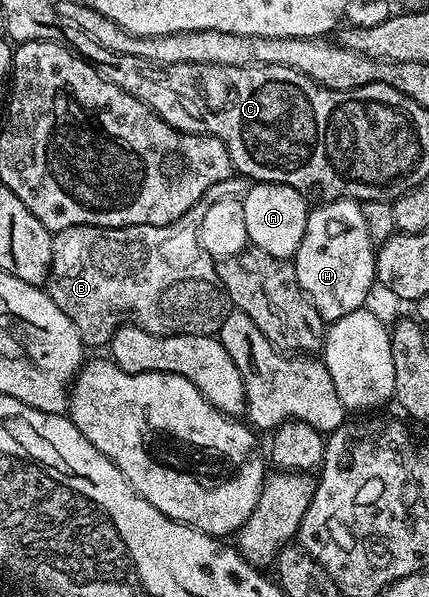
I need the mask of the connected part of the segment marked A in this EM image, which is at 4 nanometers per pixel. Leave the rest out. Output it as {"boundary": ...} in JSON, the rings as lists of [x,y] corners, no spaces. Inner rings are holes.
{"boundary":[[[274,181],[250,184],[243,194],[243,215],[247,222],[249,245],[267,251],[267,255],[293,258],[299,243],[303,243],[310,208],[305,194],[295,187]]]}

